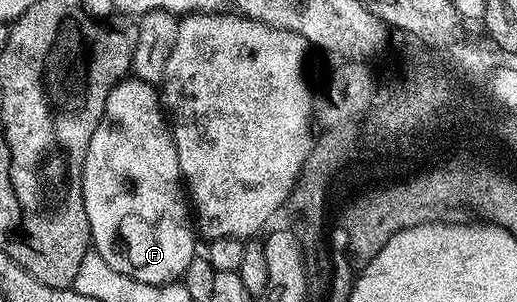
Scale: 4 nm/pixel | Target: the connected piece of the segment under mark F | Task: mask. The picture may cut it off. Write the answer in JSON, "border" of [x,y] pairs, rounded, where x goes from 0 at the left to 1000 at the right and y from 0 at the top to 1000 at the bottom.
{"border":[[[246,255],[213,291],[211,308],[205,311],[205,344],[197,364],[197,397],[186,414],[170,480],[170,507],[159,563],[159,636],[162,639],[162,692],[170,705],[180,828],[193,851],[201,851],[201,864],[209,864],[209,877],[217,877],[217,891],[224,891],[224,904],[240,904],[263,930],[279,930],[280,937],[335,937],[358,914],[364,877],[379,854],[379,831],[375,831],[379,765],[371,748],[371,699],[364,682],[362,649],[356,642],[356,596],[352,566],[344,556],[333,424],[317,377],[317,354],[309,338],[309,315],[300,278],[280,275],[277,262],[265,255]]]}

